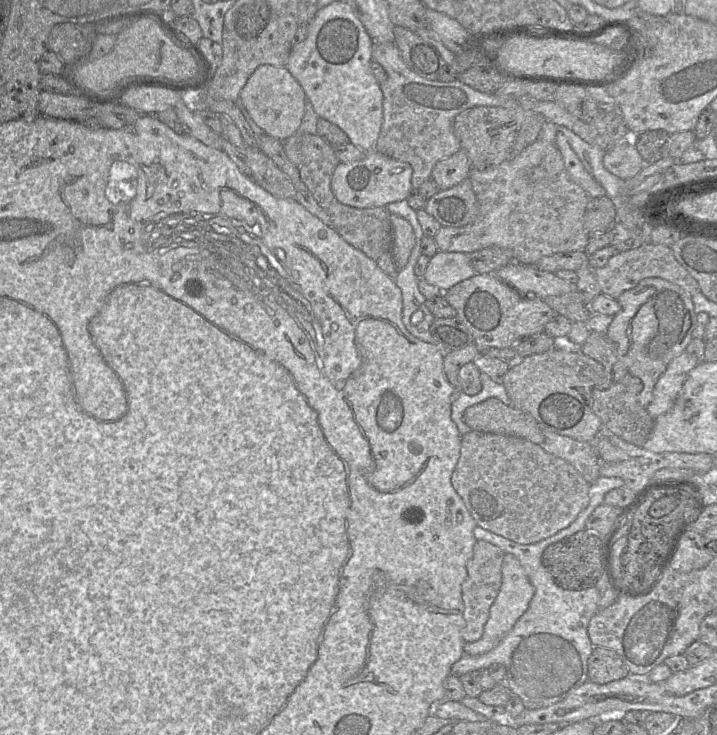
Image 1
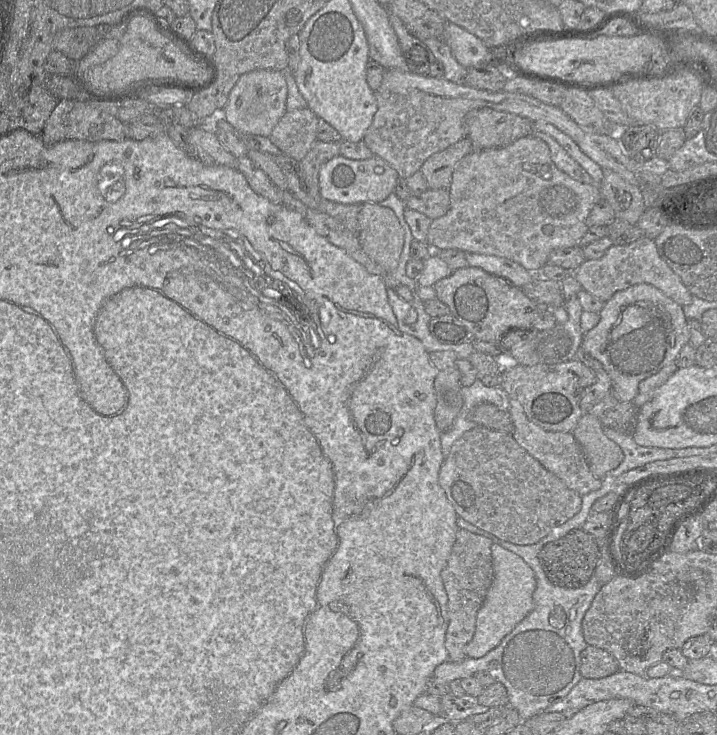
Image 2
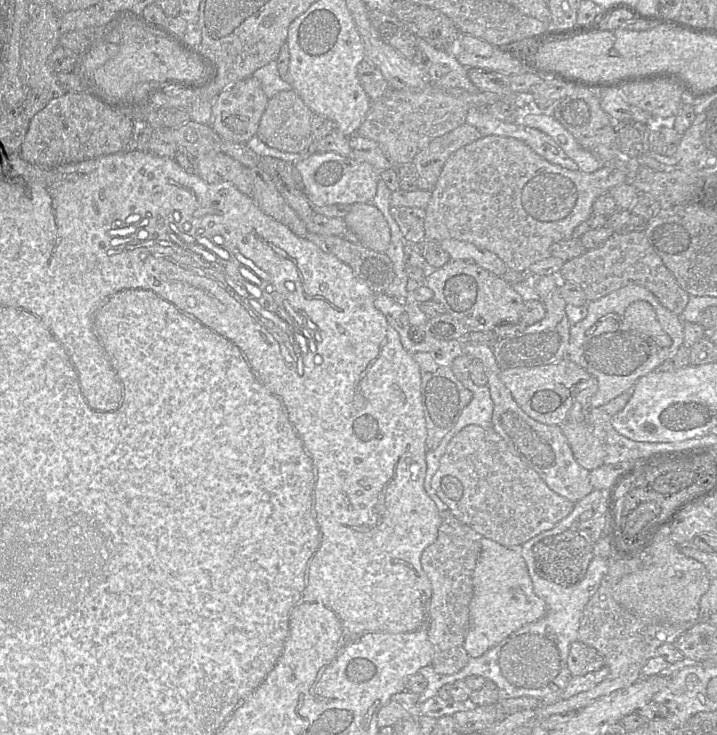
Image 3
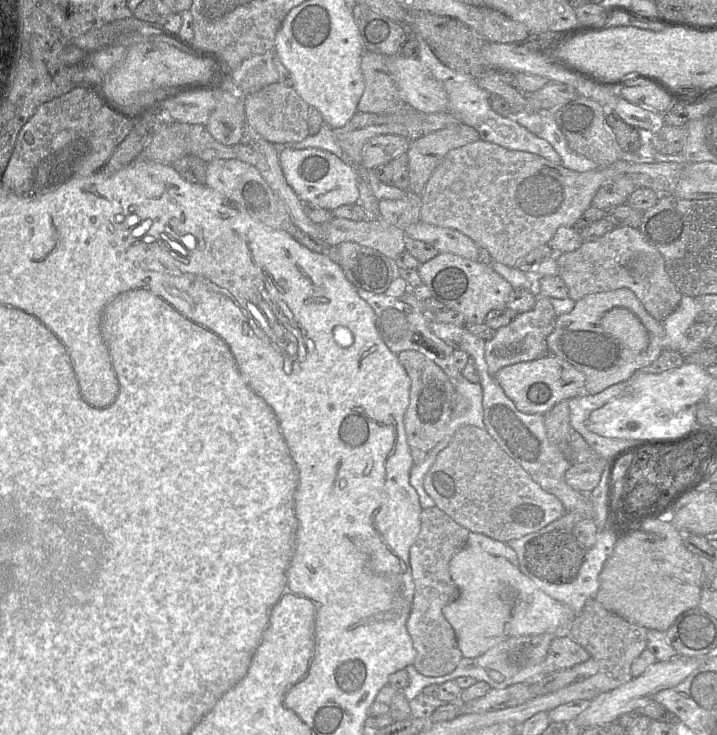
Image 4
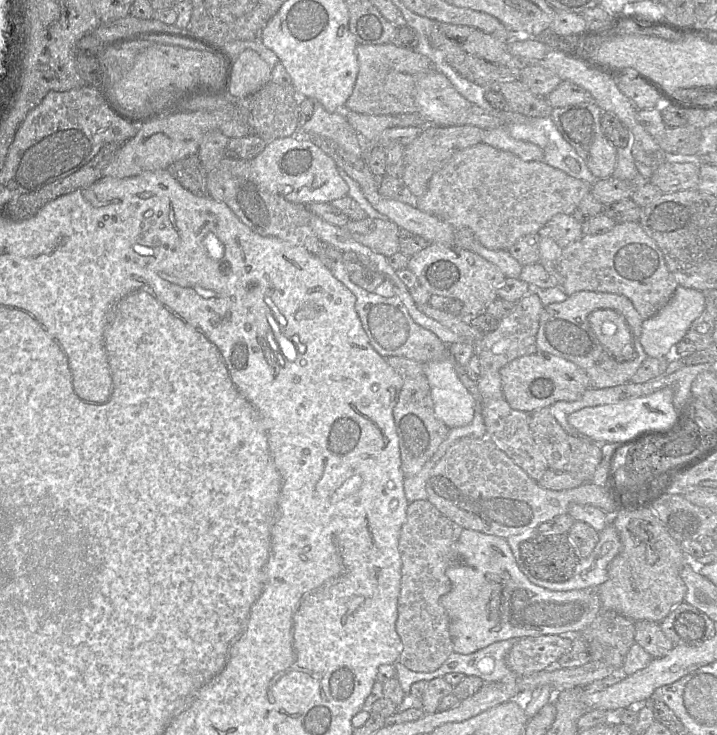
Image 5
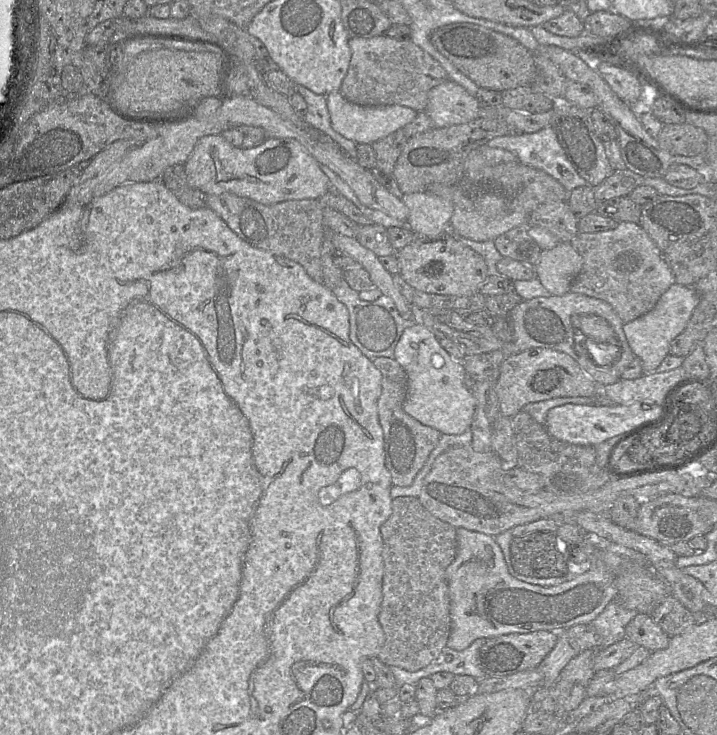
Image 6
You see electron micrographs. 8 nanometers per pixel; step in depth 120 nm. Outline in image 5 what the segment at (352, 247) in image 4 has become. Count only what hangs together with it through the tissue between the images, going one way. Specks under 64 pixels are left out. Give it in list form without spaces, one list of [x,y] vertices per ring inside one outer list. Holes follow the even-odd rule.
[[[343,252],[343,265],[352,283],[373,292],[386,280],[386,276],[379,272],[370,260],[355,252]]]

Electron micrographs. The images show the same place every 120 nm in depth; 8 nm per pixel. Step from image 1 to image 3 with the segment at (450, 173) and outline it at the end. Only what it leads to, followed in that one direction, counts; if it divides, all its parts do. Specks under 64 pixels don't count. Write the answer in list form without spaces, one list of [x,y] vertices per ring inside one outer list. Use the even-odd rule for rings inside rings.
[[[464,123],[433,139],[412,161],[418,173],[418,189],[432,191],[447,159],[458,149],[481,137],[477,128]]]

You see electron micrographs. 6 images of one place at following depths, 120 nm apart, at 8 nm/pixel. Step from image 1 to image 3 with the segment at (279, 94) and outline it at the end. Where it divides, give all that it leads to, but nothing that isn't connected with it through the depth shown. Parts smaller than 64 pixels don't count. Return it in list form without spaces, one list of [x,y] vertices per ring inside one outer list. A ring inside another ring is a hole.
[[[255,77],[237,81],[213,100],[210,126],[223,140],[246,144],[257,133],[268,100],[260,81]]]

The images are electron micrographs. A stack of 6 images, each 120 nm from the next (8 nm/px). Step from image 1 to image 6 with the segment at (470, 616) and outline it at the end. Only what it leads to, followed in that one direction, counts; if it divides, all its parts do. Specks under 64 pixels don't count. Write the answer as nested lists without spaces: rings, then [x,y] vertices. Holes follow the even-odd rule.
[[[403,496],[392,500],[392,513],[380,527],[380,532],[384,573],[378,620],[385,634],[385,643],[377,658],[387,666],[415,672],[428,666],[447,646],[451,618],[446,569],[456,557],[456,528],[433,516],[417,497]]]

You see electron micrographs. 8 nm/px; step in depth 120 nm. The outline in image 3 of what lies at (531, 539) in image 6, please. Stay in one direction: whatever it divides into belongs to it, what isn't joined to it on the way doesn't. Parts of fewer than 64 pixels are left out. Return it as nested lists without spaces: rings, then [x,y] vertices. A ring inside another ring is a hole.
[[[575,527],[542,539],[534,544],[532,551],[537,577],[561,586],[574,586],[581,582],[586,575],[589,563],[595,556],[594,544]]]

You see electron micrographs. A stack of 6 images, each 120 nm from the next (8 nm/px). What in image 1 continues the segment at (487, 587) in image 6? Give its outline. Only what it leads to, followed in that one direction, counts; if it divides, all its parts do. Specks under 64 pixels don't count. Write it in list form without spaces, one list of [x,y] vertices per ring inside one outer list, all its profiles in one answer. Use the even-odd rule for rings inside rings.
[[[504,553],[501,587],[490,608],[489,618],[484,626],[483,634],[479,640],[466,643],[464,646],[464,653],[471,656],[478,656],[495,648],[513,628],[519,618],[527,611],[533,595],[534,587],[519,560],[510,553]]]

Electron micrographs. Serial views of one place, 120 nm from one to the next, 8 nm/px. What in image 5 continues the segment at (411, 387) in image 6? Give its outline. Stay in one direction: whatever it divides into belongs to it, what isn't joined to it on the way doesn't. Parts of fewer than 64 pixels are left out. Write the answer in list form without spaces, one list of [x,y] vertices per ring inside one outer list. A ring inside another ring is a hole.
[[[450,353],[442,360],[422,364],[436,416],[448,428],[468,425],[476,410],[476,398],[459,379],[459,367]]]

